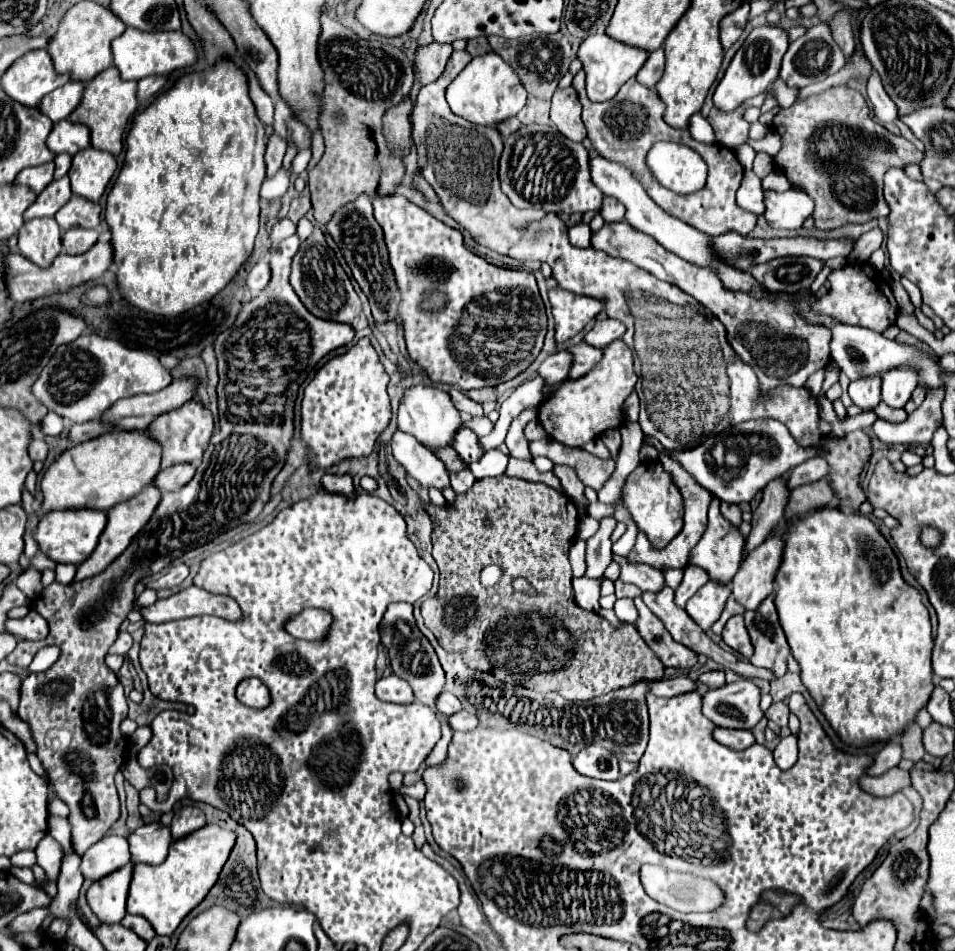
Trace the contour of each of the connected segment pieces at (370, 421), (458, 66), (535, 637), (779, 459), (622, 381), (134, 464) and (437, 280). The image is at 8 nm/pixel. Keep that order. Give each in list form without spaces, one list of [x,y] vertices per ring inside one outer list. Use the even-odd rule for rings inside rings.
[[[367,336],[317,370],[301,400],[301,438],[307,444],[311,470],[327,470],[347,458],[361,458],[373,452],[377,436],[391,420],[387,384],[389,376]]]
[[[467,50],[453,52],[445,72],[431,84],[423,86],[415,98],[411,112],[413,142],[419,154],[419,166],[423,158],[423,176],[437,192],[443,210],[457,220],[465,230],[471,232],[473,240],[487,246],[499,254],[517,260],[537,260],[547,262],[553,270],[553,278],[561,288],[591,296],[603,302],[607,316],[621,320],[627,326],[623,336],[633,348],[633,316],[627,308],[627,290],[643,290],[665,298],[673,304],[695,304],[695,300],[669,282],[661,282],[649,272],[633,266],[627,260],[617,260],[601,250],[577,248],[567,238],[567,226],[557,218],[557,214],[547,214],[541,210],[519,210],[499,188],[499,158],[503,150],[503,140],[497,128],[469,124],[465,118],[455,116],[445,100],[445,90],[451,80],[471,62]]]
[[[497,476],[477,480],[467,494],[457,496],[455,504],[445,508],[427,504],[425,508],[435,522],[433,558],[441,570],[441,580],[437,594],[425,600],[421,610],[425,626],[447,652],[459,652],[467,666],[487,670],[501,682],[519,684],[537,692],[555,690],[567,700],[591,700],[607,690],[631,686],[641,678],[663,678],[665,668],[661,660],[647,648],[635,626],[625,622],[615,628],[601,614],[577,606],[567,552],[575,540],[579,510],[565,494],[541,482]],[[485,518],[491,520],[489,528],[483,526]],[[487,564],[499,564],[505,572],[493,588],[483,588],[479,584],[479,572]],[[519,576],[531,582],[537,590],[535,596],[513,590],[511,582]]]
[[[749,420],[729,426],[717,434],[709,434],[699,446],[689,450],[669,450],[669,456],[677,460],[695,480],[715,494],[723,502],[749,502],[757,490],[793,470],[807,458],[817,456],[813,450],[801,448],[789,430],[777,420]]]
[[[623,340],[603,348],[605,356],[591,372],[579,380],[567,380],[551,398],[547,398],[539,408],[539,424],[549,434],[549,438],[571,446],[583,448],[589,440],[601,436],[609,428],[619,428],[623,424],[623,402],[631,394],[637,374],[633,370],[633,354]]]
[[[113,430],[105,432],[105,436],[97,436],[87,440],[85,444],[77,444],[67,448],[53,464],[43,472],[41,478],[41,512],[53,510],[109,510],[115,504],[129,500],[139,494],[143,486],[151,484],[161,462],[161,446],[151,440],[145,432],[125,432]]]
[[[399,194],[375,196],[373,210],[375,220],[385,232],[385,244],[391,254],[391,268],[401,292],[399,316],[405,330],[409,358],[435,384],[459,386],[463,392],[469,392],[473,388],[499,386],[519,376],[537,358],[547,332],[545,306],[539,296],[533,272],[509,270],[489,264],[485,258],[465,248],[459,230],[449,228]],[[433,290],[445,296],[445,306],[439,312],[423,312],[421,302]]]

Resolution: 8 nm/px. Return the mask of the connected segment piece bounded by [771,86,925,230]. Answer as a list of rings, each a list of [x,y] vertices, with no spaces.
[[[837,86],[809,100],[801,100],[801,102],[797,100],[791,108],[781,110],[775,116],[771,128],[779,132],[783,138],[783,146],[779,154],[773,158],[773,162],[787,174],[787,178],[793,184],[801,186],[813,198],[815,202],[813,218],[815,218],[815,226],[821,230],[831,230],[847,222],[867,222],[879,216],[887,216],[889,204],[885,204],[885,198],[883,198],[885,172],[889,168],[903,170],[909,164],[921,164],[921,160],[925,158],[923,152],[919,152],[909,140],[905,140],[903,136],[891,134],[881,124],[875,124],[869,116],[869,108],[863,96],[857,90],[851,90],[847,86]]]

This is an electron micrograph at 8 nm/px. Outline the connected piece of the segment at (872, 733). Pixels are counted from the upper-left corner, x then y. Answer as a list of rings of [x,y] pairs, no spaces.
[[[837,506],[815,508],[815,510],[807,512],[805,516],[785,524],[783,542],[785,542],[783,560],[781,560],[781,564],[777,568],[777,574],[775,574],[775,584],[777,584],[775,586],[775,606],[777,606],[777,612],[779,612],[779,622],[781,622],[783,630],[785,630],[787,642],[791,646],[791,652],[793,652],[795,660],[801,666],[801,680],[803,680],[803,684],[807,686],[807,690],[815,698],[817,706],[821,708],[821,712],[825,714],[829,724],[835,728],[835,732],[847,744],[865,746],[865,744],[877,742],[877,740],[891,740],[895,734],[903,732],[915,720],[915,714],[927,704],[929,694],[933,690],[933,670],[931,670],[933,636],[931,636],[929,612],[927,612],[925,604],[921,604],[919,590],[909,586],[903,580],[897,554],[891,548],[889,540],[881,534],[879,524],[873,518],[863,516],[859,512],[849,512],[847,514],[847,512],[839,510]]]

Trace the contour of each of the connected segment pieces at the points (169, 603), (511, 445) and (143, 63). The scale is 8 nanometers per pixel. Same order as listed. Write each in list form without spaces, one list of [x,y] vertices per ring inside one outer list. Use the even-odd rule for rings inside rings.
[[[189,586],[171,598],[157,600],[148,608],[141,609],[142,617],[151,623],[189,618],[189,616],[221,616],[225,620],[239,620],[241,610],[231,596],[211,594],[197,586]]]
[[[525,408],[525,412],[521,412],[509,426],[509,432],[507,432],[507,438],[505,438],[505,444],[511,452],[513,458],[519,458],[519,460],[529,460],[529,448],[527,448],[527,438],[525,438],[525,426],[529,424],[529,420],[535,420],[537,418],[537,408]]]
[[[127,28],[111,44],[113,66],[121,72],[123,80],[141,80],[153,74],[169,74],[173,70],[191,66],[195,62],[195,48],[191,40],[181,32],[141,32],[137,28]]]

